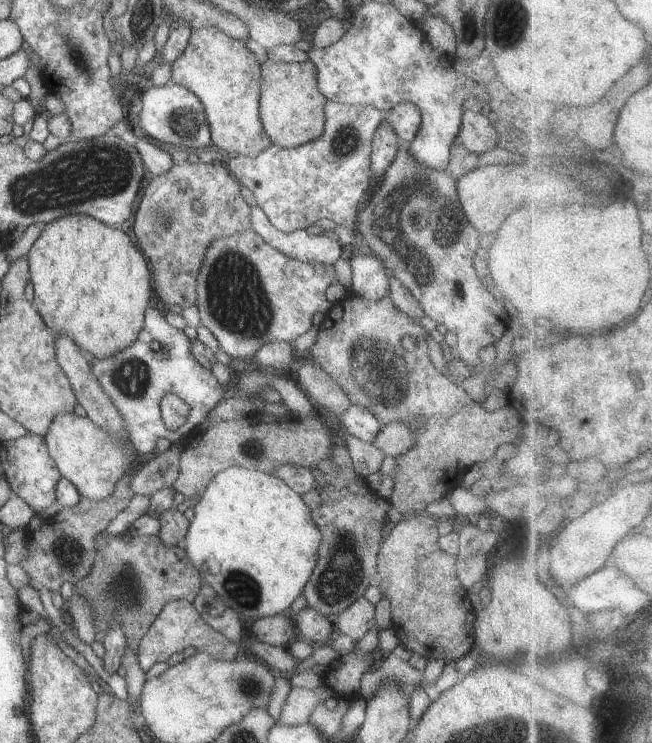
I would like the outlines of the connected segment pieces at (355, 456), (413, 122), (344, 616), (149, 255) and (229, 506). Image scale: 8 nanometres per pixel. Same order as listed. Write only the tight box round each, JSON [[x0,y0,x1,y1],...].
[[344,436,385,478],[386,102,421,142],[336,596,375,641],[134,159,251,309],[182,467,323,618]]

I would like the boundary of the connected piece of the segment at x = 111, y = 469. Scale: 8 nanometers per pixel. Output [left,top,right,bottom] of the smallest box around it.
[44,412,138,501]

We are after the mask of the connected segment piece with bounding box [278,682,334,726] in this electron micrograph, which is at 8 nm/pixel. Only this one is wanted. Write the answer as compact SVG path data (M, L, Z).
M324 682L321 686L312 689L291 687L278 723L288 726L303 725L309 720L316 706L332 696L334 696L334 692Z

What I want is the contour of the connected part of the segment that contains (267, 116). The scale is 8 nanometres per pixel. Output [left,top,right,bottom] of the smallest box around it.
[259,59,327,149]

